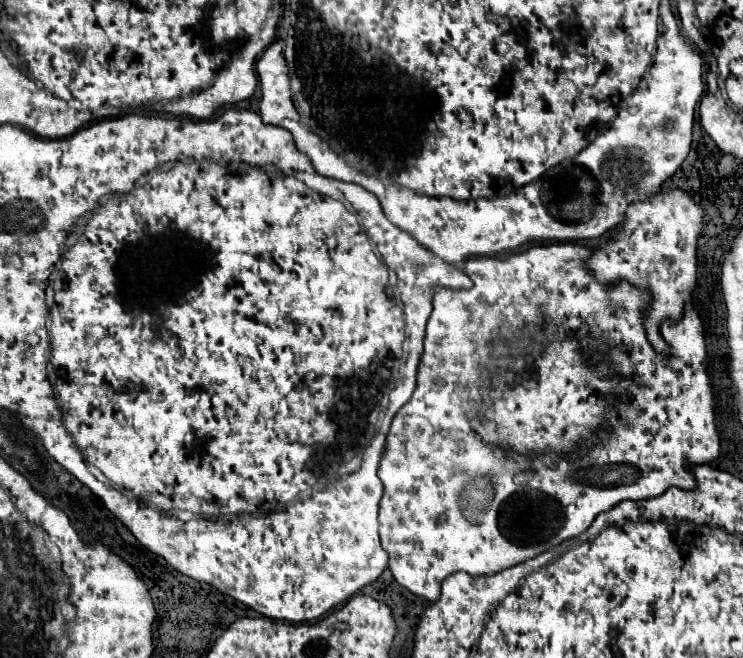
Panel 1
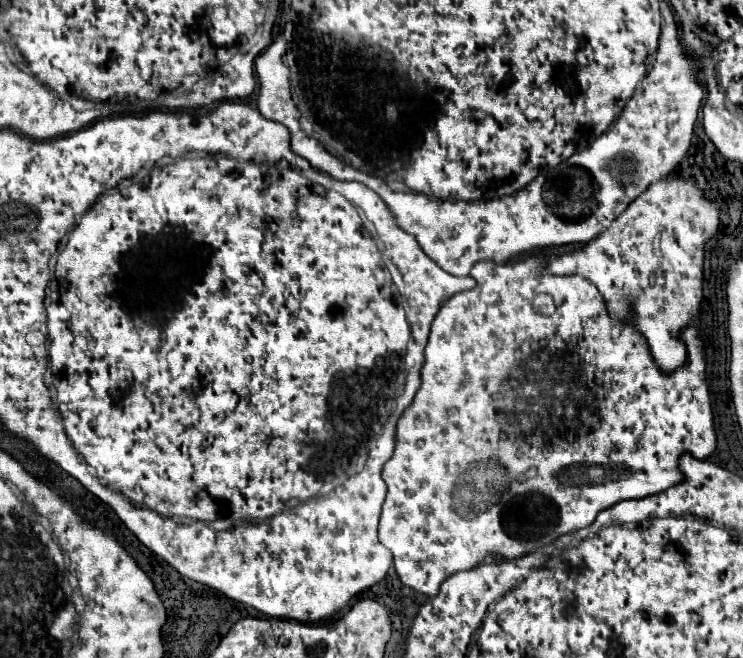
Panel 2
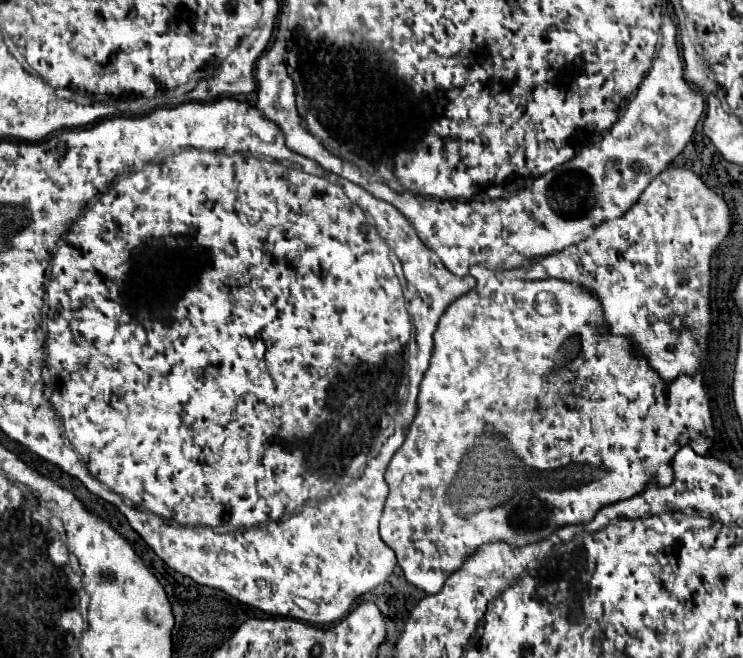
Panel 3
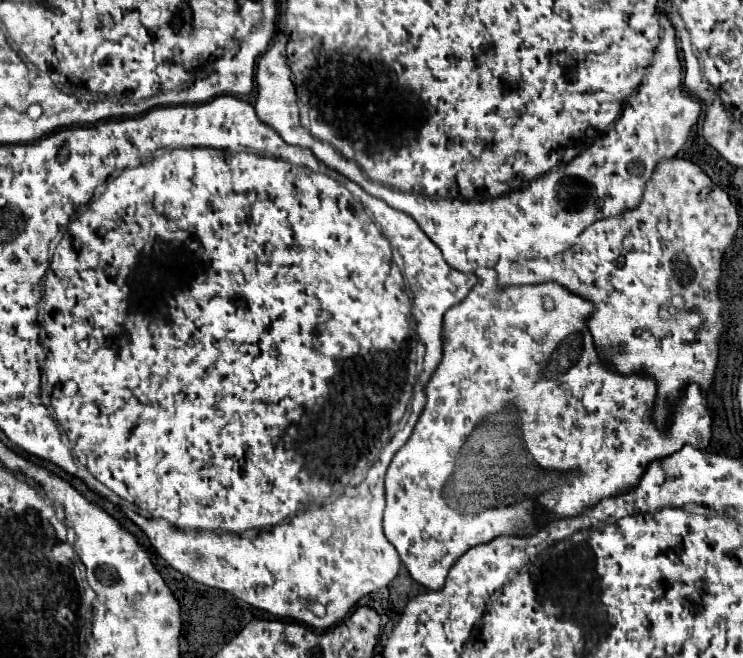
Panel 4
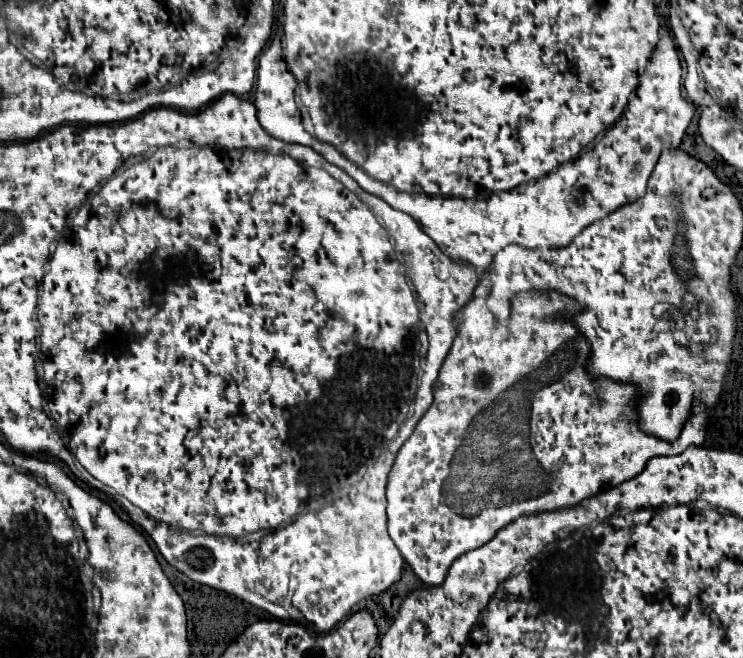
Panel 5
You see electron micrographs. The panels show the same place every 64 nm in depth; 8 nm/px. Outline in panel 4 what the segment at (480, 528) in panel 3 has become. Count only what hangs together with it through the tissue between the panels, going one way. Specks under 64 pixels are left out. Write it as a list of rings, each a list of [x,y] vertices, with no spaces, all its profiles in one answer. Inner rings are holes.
[[[478,268],[474,274],[478,276],[476,286],[470,290],[470,294],[464,298],[464,302],[450,308],[444,316],[444,320],[446,320],[446,326],[444,326],[444,356],[442,356],[442,362],[438,364],[432,380],[426,386],[426,396],[428,396],[426,408],[420,414],[420,420],[416,422],[410,440],[396,452],[396,456],[392,458],[392,464],[386,472],[384,534],[394,544],[394,548],[398,550],[400,560],[408,568],[410,576],[418,584],[422,584],[430,590],[440,590],[444,586],[444,578],[446,578],[448,570],[452,568],[452,564],[464,552],[468,552],[470,548],[474,548],[478,544],[486,544],[500,534],[532,532],[530,528],[536,528],[538,524],[544,524],[546,520],[552,520],[552,518],[576,516],[586,506],[592,506],[600,498],[616,496],[616,494],[636,486],[636,482],[640,480],[640,476],[644,474],[644,470],[648,468],[648,464],[652,460],[670,456],[670,454],[682,450],[684,444],[692,444],[694,448],[704,450],[710,442],[712,420],[710,420],[710,414],[708,414],[708,408],[706,408],[706,398],[702,396],[702,390],[696,384],[688,384],[688,388],[684,390],[684,396],[680,398],[680,402],[676,404],[676,412],[672,414],[672,426],[670,426],[668,432],[660,432],[652,424],[650,408],[652,408],[652,402],[654,402],[654,396],[656,396],[654,380],[646,378],[646,376],[620,376],[620,374],[608,372],[608,368],[604,368],[604,364],[600,364],[600,358],[596,354],[592,336],[590,336],[590,332],[584,324],[584,320],[594,312],[594,308],[584,298],[572,296],[570,292],[564,292],[564,288],[560,288],[558,284],[536,284],[536,286],[524,286],[524,288],[500,288],[500,284],[496,280],[496,272],[488,270],[488,268]],[[546,296],[550,296],[554,300],[552,310],[544,310],[544,298]],[[594,376],[600,376],[600,386],[596,386],[594,408],[590,412],[584,406],[584,390],[590,384],[594,384]],[[506,404],[510,408],[510,414],[508,414],[510,418],[502,416],[500,422],[494,424],[494,428],[488,428],[488,424],[480,424],[484,418],[502,412],[502,408]]]

